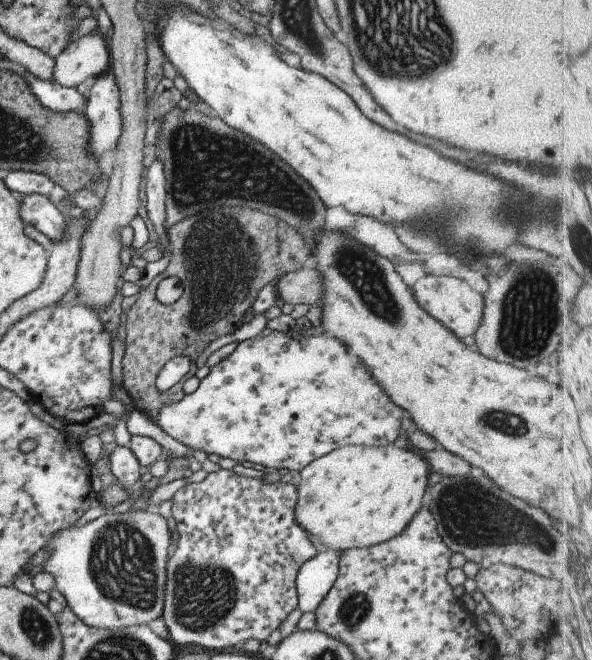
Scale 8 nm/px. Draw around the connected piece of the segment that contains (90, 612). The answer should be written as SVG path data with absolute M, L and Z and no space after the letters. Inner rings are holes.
M130 509L129 511L122 514L108 514L105 513L103 516L86 522L82 526L68 527L68 530L60 530L52 536L52 540L45 544L46 550L48 550L48 560L44 562L42 566L37 570L42 570L52 574L54 577L54 589L58 590L64 598L67 600L67 606L72 609L72 612L76 614L78 618L84 624L88 626L94 626L96 628L110 628L119 629L132 625L147 625L149 622L159 619L164 612L165 606L165 586L167 581L167 562L168 562L168 546L171 539L171 520L164 518L158 513L156 509L145 509L137 510Z

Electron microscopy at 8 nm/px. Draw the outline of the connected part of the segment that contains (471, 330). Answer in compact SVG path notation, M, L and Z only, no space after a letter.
M424 275L411 287L411 290L416 302L438 322L447 326L456 338L463 340L467 336L472 337L478 330L484 316L484 298L465 280L452 276Z

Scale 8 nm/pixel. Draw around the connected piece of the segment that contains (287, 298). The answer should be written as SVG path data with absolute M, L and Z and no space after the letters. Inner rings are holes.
M306 265L300 270L285 274L282 278L275 282L276 293L279 303L290 304L308 304L310 306L320 305L320 298L324 294L324 284L322 284L322 276L318 274L318 270L312 265Z

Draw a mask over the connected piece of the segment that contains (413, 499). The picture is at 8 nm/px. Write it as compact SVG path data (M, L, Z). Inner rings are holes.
M392 443L388 444L388 446L381 446L378 448L365 446L343 446L342 448L337 448L336 450L317 458L314 462L308 464L306 468L297 472L297 479L295 483L296 488L298 488L298 500L296 510L294 510L296 522L300 525L302 530L306 530L306 534L308 534L308 536L318 536L323 545L326 546L328 550L334 550L334 552L343 553L344 550L352 550L352 548L368 548L368 546L376 546L382 544L383 542L388 542L391 538L394 538L401 532L404 532L404 529L408 526L408 524L410 524L410 521L414 518L416 512L423 507L422 499L424 493L430 486L428 484L430 474L428 464L426 464L426 460L424 460L423 456L416 453L417 452L404 448L398 448L396 444Z

